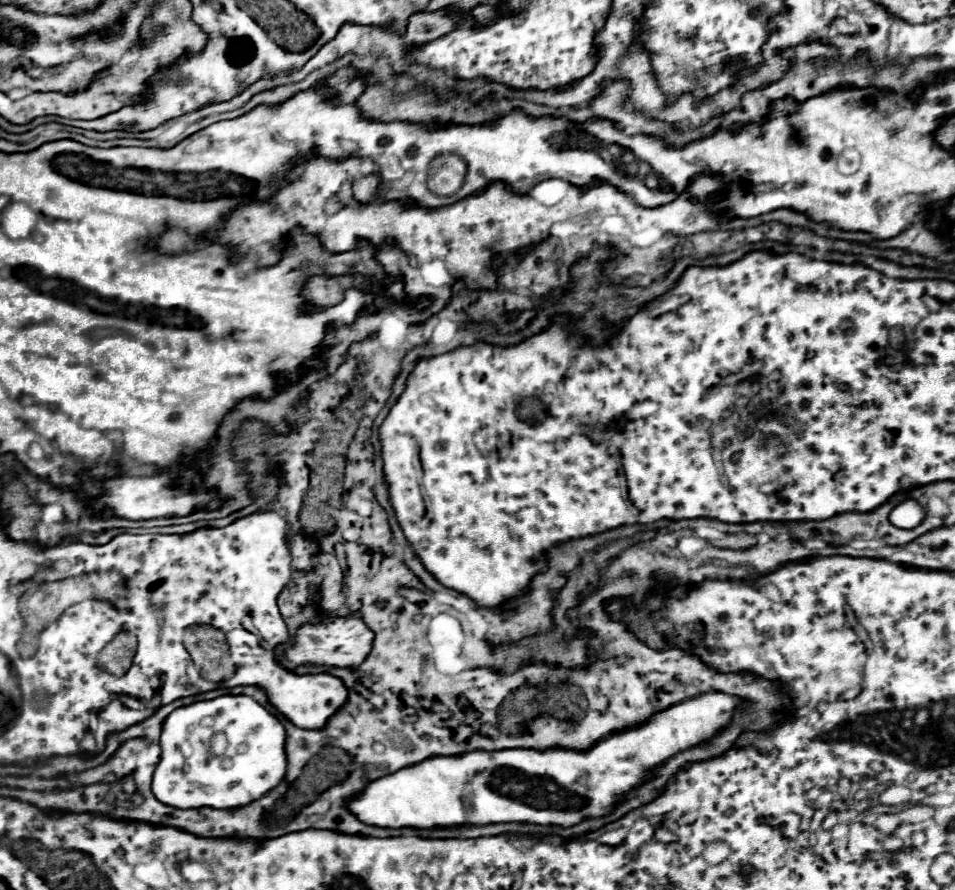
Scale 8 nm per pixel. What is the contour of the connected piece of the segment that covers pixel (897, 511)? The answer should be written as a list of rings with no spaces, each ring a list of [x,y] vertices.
[[[905,499],[901,501],[891,513],[889,513],[889,521],[891,525],[899,527],[899,529],[915,529],[917,525],[921,525],[921,521],[925,519],[925,509],[919,505],[919,501],[915,499]]]

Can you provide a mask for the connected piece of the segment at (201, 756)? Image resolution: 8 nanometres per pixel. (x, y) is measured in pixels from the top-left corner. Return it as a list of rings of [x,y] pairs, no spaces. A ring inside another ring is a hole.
[[[221,695],[211,701],[197,701],[175,709],[165,719],[161,733],[161,749],[161,761],[153,773],[153,795],[165,805],[185,805],[195,809],[201,809],[203,805],[211,809],[239,809],[259,799],[265,791],[277,787],[283,781],[287,769],[285,727],[275,715],[271,715],[265,707],[261,707],[255,699],[247,695]],[[215,731],[223,731],[227,735],[229,747],[225,755],[209,759],[207,739]]]

